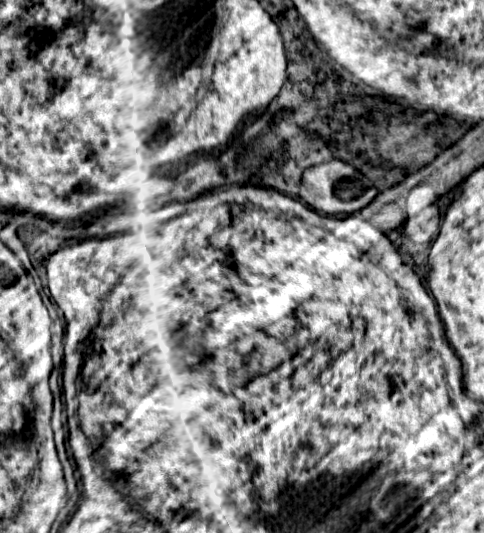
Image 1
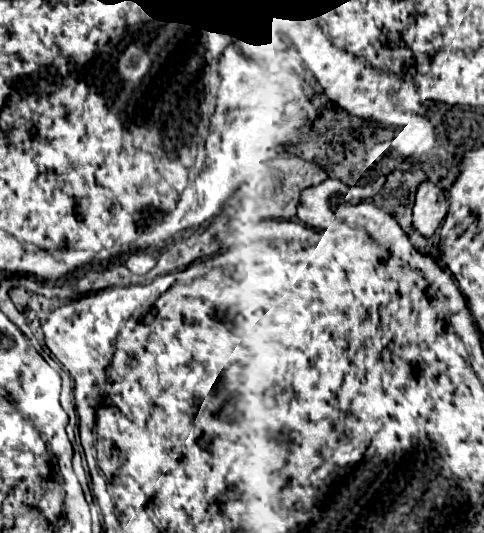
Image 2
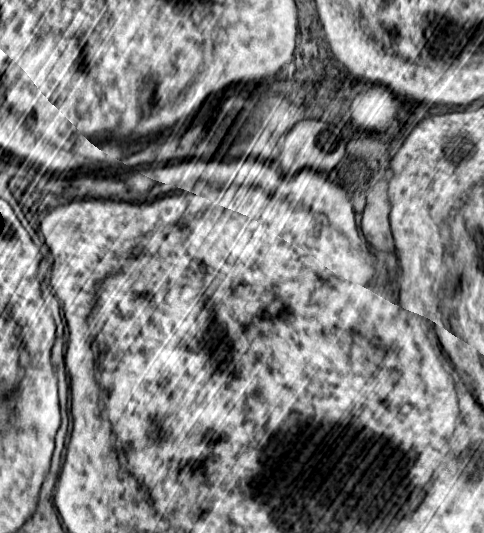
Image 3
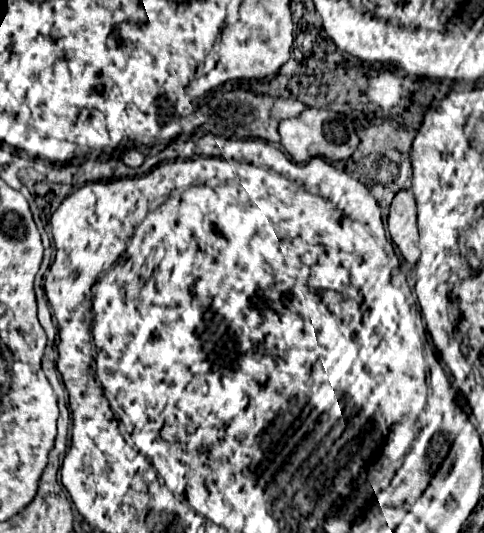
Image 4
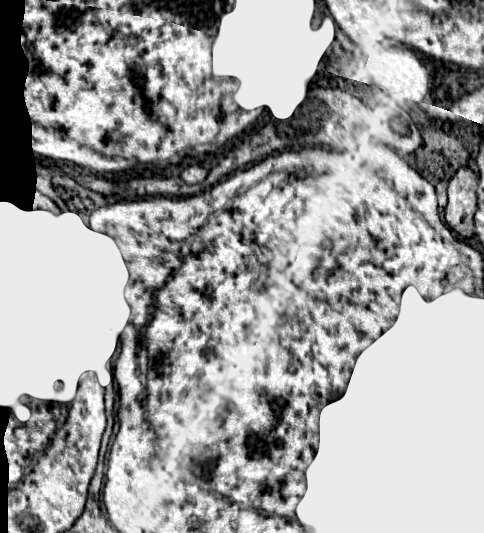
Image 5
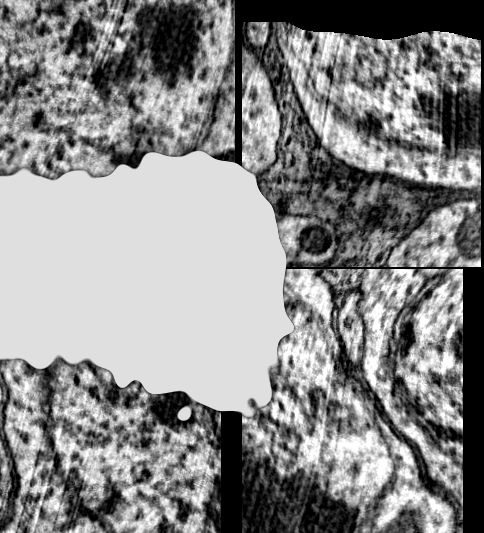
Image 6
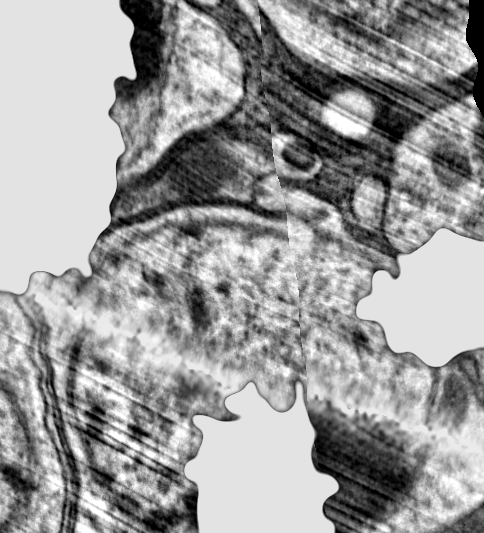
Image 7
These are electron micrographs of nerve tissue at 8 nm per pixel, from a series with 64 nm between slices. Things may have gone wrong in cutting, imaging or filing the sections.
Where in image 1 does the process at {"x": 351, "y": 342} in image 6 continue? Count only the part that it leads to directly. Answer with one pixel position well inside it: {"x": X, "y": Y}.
{"x": 425, "y": 219}

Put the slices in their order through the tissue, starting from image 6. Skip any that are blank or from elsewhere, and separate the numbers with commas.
6, 4, 3, 5, 7, 2, 1

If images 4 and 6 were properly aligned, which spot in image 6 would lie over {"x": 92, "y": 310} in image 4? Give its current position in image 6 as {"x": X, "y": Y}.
{"x": 42, "y": 375}

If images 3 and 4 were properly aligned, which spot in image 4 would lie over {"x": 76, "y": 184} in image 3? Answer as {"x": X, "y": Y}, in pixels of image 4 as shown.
{"x": 82, "y": 168}

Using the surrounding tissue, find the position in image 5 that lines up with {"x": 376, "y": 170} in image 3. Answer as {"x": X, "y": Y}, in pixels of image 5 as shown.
{"x": 454, "y": 168}

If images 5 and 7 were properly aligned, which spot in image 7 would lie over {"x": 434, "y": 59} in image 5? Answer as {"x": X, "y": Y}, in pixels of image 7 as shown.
{"x": 381, "y": 88}

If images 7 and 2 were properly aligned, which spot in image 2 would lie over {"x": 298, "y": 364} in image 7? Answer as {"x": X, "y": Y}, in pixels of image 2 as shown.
{"x": 360, "y": 367}

